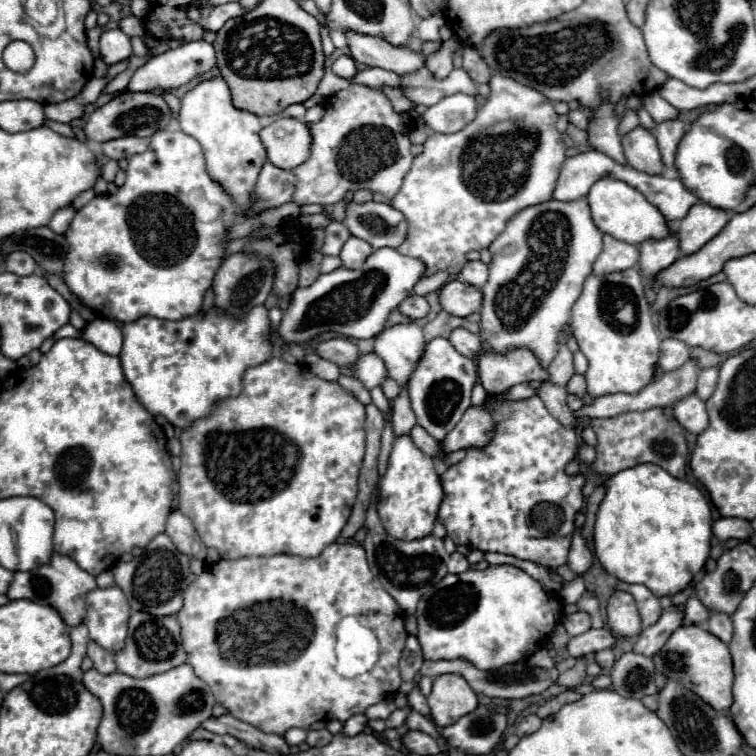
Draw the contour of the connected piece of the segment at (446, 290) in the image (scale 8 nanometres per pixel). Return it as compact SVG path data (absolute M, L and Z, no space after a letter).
M458 279L448 281L440 293L440 305L442 305L442 309L446 309L448 313L458 315L458 317L478 313L480 305L482 305L480 289L474 285L464 285Z

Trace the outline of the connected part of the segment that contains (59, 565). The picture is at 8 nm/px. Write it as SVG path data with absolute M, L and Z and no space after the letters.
M52 553L50 563L42 565L34 571L28 571L28 573L16 571L6 595L10 599L30 599L36 603L50 603L62 615L64 623L72 627L72 625L82 623L82 619L84 619L84 597L90 589L96 589L96 579L90 573L80 569L70 557Z

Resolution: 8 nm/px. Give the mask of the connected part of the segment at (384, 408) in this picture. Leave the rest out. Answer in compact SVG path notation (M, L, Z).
M378 387L378 389L374 389L370 395L372 395L372 403L374 403L374 405L384 413L384 415L388 415L388 413L392 411L392 409L390 409L390 407L392 407L392 405L390 405L390 401L384 397L384 393L382 393L382 389L380 389L380 387Z

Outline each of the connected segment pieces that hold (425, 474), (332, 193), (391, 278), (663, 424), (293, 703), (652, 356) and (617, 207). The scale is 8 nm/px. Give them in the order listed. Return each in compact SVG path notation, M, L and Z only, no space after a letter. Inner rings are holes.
M402 435L394 441L386 475L380 479L380 503L378 515L390 537L402 541L414 541L420 537L428 537L434 529L436 515L440 509L440 501L444 497L440 477L434 469L434 461L426 457L410 439L410 435Z
M350 83L346 89L334 93L332 97L326 99L324 105L326 113L318 123L312 123L312 155L306 163L298 165L294 169L294 175L298 177L296 191L294 191L294 203L298 205L308 205L308 203L320 203L320 205L334 205L340 199L346 197L348 191L358 191L358 189L368 189L372 193L384 195L388 201L400 191L400 185L412 167L414 155L410 151L410 131L412 131L412 121L406 115L398 115L392 109L390 99L382 93L378 87L368 87L368 85L358 85Z
M390 247L376 249L358 271L340 267L320 275L310 287L298 287L280 323L280 335L286 345L310 341L324 331L336 331L354 339L376 337L384 329L390 311L410 297L414 285L424 277L426 269L420 259L406 257Z
M662 409L646 411L628 411L612 419L592 419L592 429L598 437L596 461L590 465L596 473L614 475L624 469L630 469L640 463L654 463L672 473L676 479L686 477L688 447L684 439L684 429L678 421L666 419Z
M332 543L314 559L296 555L244 557L236 561L220 559L188 585L184 591L184 607L176 619L182 627L188 665L192 665L194 673L212 689L216 703L226 707L232 717L264 733L284 735L292 727L310 729L316 721L348 721L352 715L364 713L370 705L392 699L403 682L398 664L406 641L404 617L396 601L392 601L392 595L372 577L366 553L360 545ZM346 615L358 617L362 625L374 631L380 643L378 663L354 679L346 679L334 669L336 627Z
M640 271L610 273L606 277L588 275L582 295L572 307L572 335L588 359L586 383L590 397L610 393L640 393L658 369L660 335L650 319L650 305L644 297L644 279Z
M612 179L596 181L588 193L588 203L592 209L592 219L598 225L598 229L630 245L640 245L650 239L660 241L660 237L668 237L668 233L672 233L670 221L640 191L632 189L624 181Z

